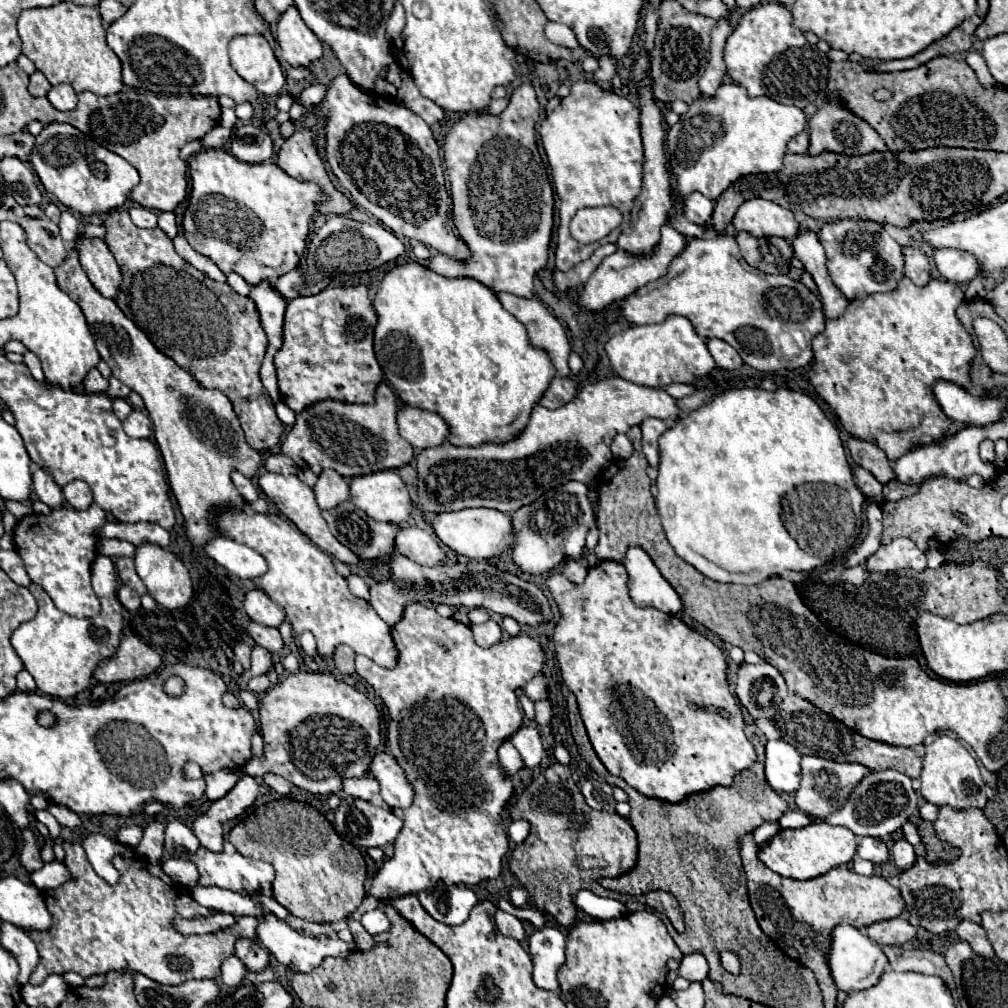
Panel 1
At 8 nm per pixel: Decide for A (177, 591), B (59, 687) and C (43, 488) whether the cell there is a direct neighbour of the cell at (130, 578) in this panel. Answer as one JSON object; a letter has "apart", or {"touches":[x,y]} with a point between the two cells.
{"A":{"touches":[139,575]},"B":{"touches":[116,572]},"C":"apart"}

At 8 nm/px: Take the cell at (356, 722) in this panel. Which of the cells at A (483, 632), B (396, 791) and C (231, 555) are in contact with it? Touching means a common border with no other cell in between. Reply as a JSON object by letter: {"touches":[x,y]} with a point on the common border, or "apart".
{"A":"apart","B":{"touches":[371,760]},"C":"apart"}

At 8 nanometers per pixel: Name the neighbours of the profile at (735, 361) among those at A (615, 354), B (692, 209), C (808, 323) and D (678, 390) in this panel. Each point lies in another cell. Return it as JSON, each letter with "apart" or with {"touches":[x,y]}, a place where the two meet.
{"A":{"touches":[710,354]},"B":"apart","C":{"touches":[729,345]},"D":"apart"}

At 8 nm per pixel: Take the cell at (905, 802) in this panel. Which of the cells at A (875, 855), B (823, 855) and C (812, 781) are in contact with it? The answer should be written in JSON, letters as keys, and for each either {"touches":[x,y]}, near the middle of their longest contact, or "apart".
{"A":{"touches":[870,836]},"B":{"touches":[843,827]},"C":{"touches":[849,796]}}

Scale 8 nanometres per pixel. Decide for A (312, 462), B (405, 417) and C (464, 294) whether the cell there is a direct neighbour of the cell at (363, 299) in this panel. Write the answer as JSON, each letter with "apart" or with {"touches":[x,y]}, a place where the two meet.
{"A":{"touches":[343,401]},"B":"apart","C":{"touches":[373,337]}}

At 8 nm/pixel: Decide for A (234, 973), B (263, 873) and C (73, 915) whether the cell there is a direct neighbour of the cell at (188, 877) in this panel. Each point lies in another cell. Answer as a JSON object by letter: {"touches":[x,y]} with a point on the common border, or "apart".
{"A":"apart","B":{"touches":[197,870]},"C":{"touches":[171,879]}}

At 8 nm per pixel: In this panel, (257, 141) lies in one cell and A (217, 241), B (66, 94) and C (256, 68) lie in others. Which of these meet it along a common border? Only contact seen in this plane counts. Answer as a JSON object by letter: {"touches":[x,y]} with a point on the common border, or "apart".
{"A":{"touches":[246,161]},"B":"apart","C":"apart"}

